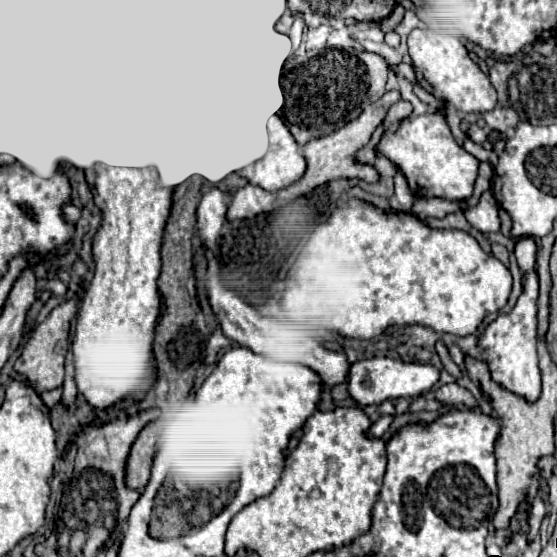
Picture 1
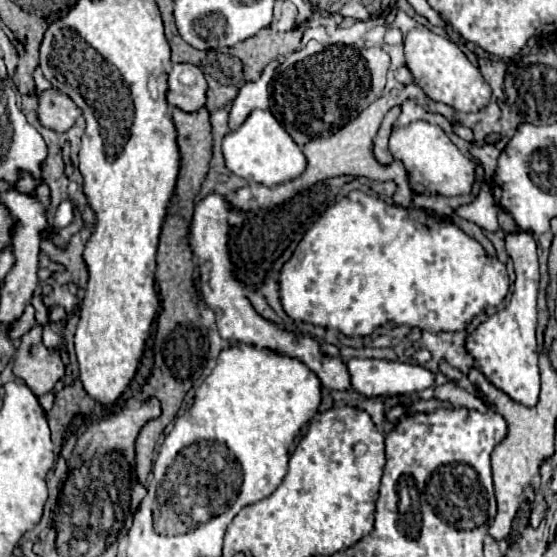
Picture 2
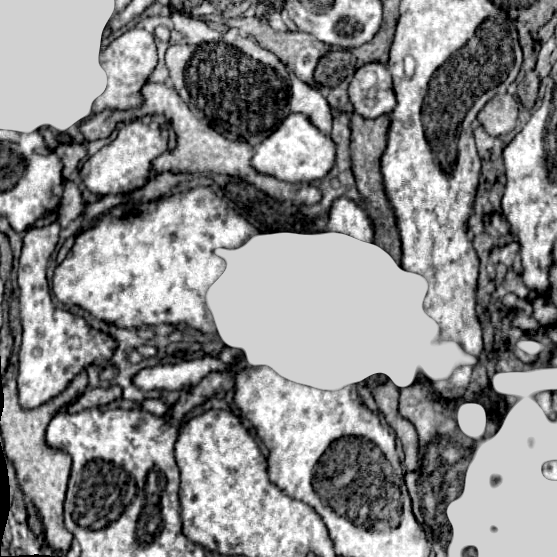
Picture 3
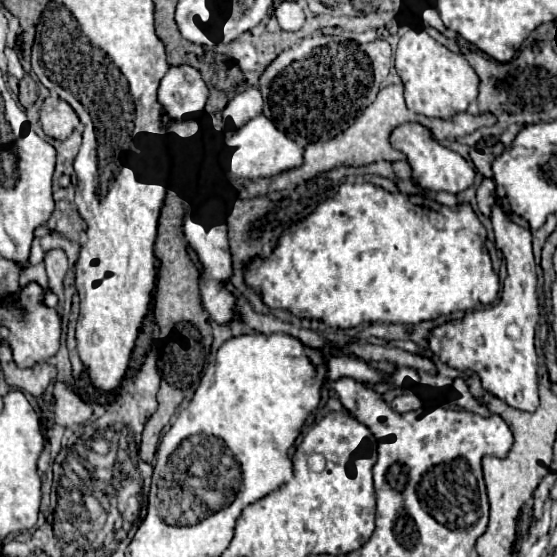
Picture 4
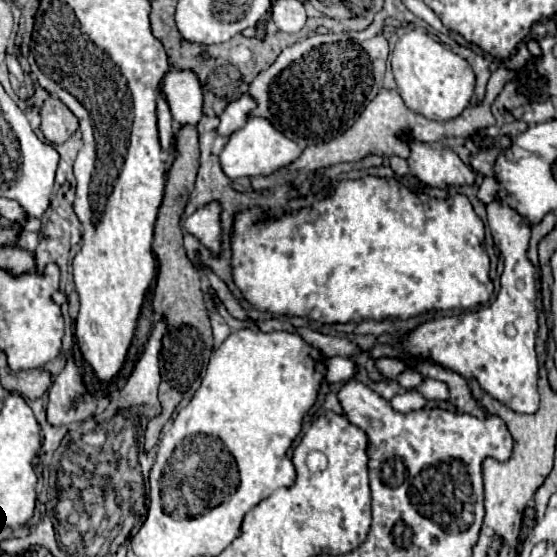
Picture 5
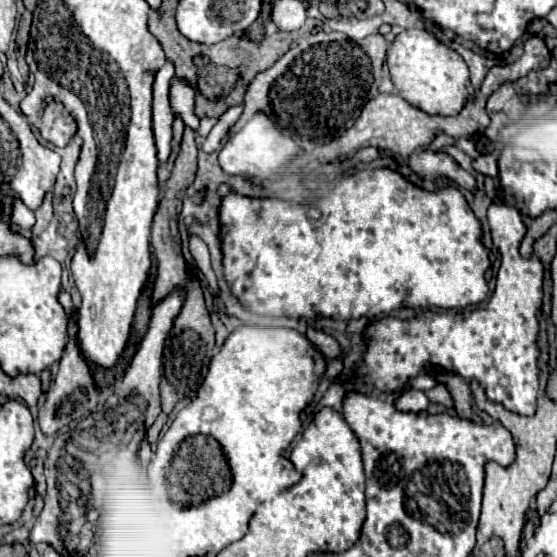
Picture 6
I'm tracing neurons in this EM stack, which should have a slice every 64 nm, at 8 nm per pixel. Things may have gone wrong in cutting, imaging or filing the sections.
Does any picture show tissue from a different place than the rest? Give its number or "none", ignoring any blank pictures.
none

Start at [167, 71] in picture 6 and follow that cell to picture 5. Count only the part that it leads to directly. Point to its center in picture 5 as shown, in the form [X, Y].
[164, 118]

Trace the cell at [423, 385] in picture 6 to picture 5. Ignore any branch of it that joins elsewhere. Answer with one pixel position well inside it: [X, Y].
[411, 379]

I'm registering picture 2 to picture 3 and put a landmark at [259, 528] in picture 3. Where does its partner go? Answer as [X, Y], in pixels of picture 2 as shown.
[297, 528]

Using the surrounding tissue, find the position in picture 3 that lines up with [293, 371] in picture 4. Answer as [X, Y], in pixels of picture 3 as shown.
[263, 371]

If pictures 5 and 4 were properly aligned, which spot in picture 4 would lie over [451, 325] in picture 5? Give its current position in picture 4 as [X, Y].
[451, 325]

